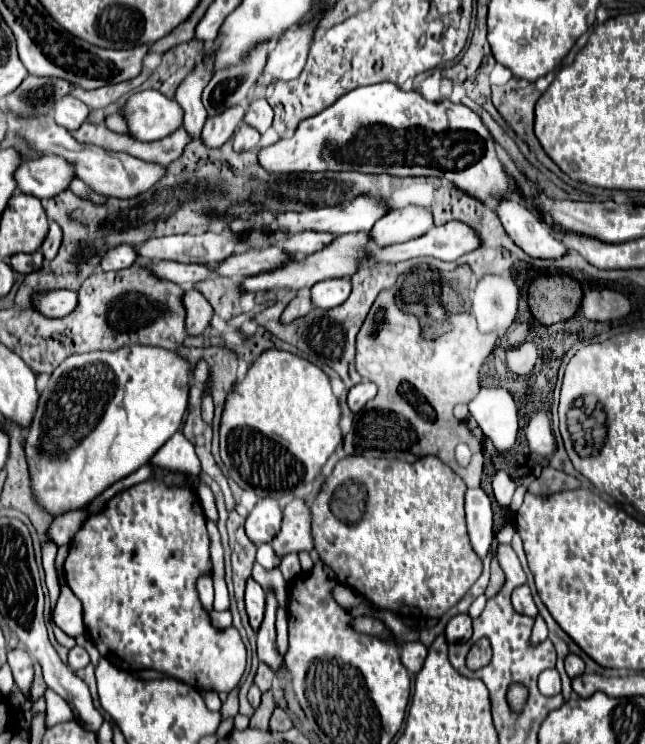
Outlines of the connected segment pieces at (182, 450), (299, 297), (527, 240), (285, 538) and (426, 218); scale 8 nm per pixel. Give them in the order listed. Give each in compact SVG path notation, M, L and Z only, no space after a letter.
M176 432L160 450L158 454L150 460L152 466L162 466L168 470L184 470L194 476L200 472L200 462L194 452L194 446L184 438L182 432Z
M296 294L292 298L292 302L286 306L284 314L282 314L282 322L292 322L296 320L298 316L304 316L308 314L308 310L312 308L312 300L310 300L310 294Z
M500 198L494 206L508 236L534 258L558 258L566 254L566 246L544 226L532 210L524 210L516 198Z
M294 498L282 512L282 528L270 542L276 556L282 560L288 552L302 552L312 550L312 536L310 536L310 508L304 500Z
M404 206L386 212L370 230L372 242L378 246L392 246L398 242L408 242L426 234L434 226L432 212L422 206Z

